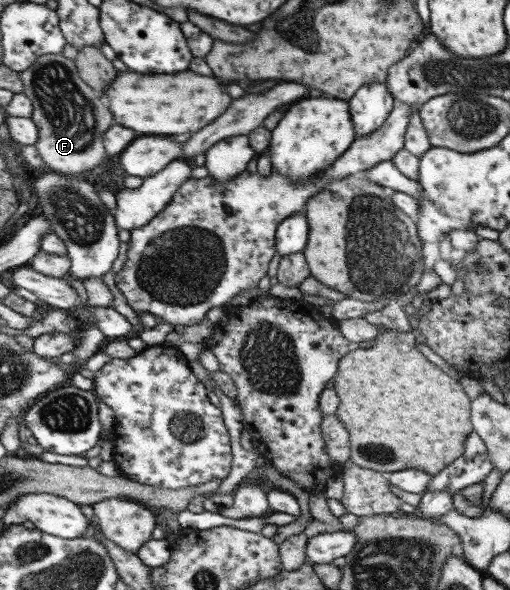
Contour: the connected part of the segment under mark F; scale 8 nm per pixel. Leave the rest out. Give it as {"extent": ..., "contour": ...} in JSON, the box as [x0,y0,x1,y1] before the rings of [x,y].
{"extent":[18,54,111,178],"contour":[[[60,54],[39,56],[18,75],[22,93],[32,105],[30,120],[38,130],[34,144],[38,157],[49,171],[85,178],[106,155],[101,136],[111,124],[111,114],[101,104],[101,94],[79,78],[74,61]]]}

